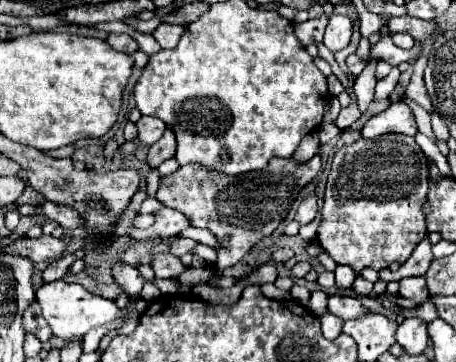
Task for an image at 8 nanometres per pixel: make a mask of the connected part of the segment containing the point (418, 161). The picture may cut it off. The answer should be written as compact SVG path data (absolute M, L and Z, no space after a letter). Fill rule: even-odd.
M384 134L376 140L360 138L358 142L340 148L332 160L322 206L322 222L318 228L318 242L336 264L348 264L356 270L356 274L360 274L360 270L366 266L380 270L390 266L394 260L406 262L426 234L426 220L422 214L422 202L426 200L426 194L428 160L414 138L404 134Z

